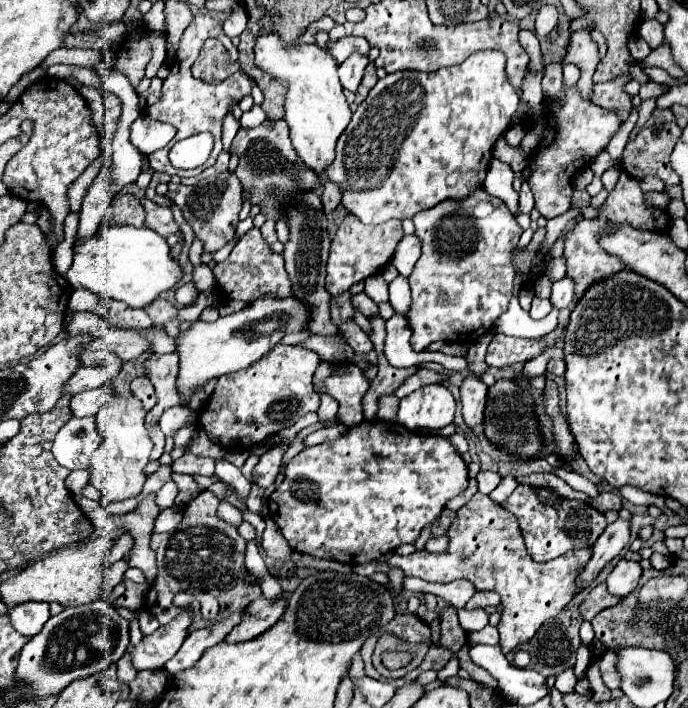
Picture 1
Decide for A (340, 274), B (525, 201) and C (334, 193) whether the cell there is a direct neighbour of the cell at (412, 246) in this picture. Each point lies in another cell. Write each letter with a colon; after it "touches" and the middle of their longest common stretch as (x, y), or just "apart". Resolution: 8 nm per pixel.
A: touches (396, 249)
B: apart
C: apart

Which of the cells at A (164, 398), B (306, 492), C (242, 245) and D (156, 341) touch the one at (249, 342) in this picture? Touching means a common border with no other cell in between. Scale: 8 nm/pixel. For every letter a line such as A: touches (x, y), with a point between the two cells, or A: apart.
A: touches (177, 372)
B: apart
C: touches (269, 295)
D: touches (175, 344)

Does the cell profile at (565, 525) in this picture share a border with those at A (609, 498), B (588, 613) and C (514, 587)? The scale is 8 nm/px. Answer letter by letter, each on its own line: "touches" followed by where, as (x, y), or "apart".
A: touches (594, 508)
B: apart
C: touches (525, 544)

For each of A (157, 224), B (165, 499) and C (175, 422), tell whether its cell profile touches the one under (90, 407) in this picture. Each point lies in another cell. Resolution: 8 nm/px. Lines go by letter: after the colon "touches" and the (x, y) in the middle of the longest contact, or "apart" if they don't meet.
A: apart
B: apart
C: apart

